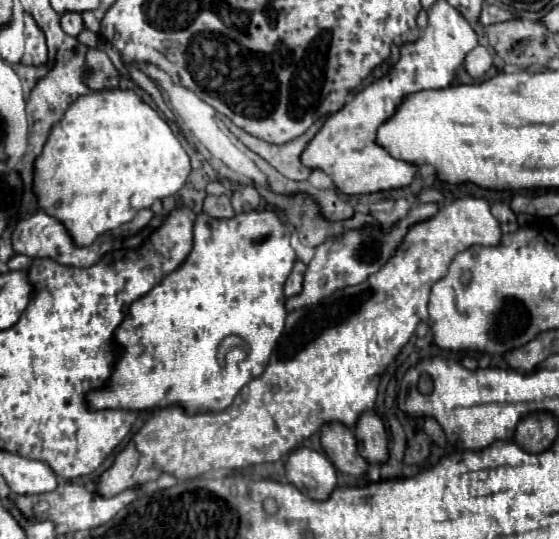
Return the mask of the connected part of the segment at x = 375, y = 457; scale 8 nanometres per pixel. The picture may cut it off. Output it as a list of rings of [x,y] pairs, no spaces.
[[[374,412],[360,414],[354,426],[354,436],[358,452],[366,462],[382,464],[388,460],[388,440],[386,440],[384,422]]]

